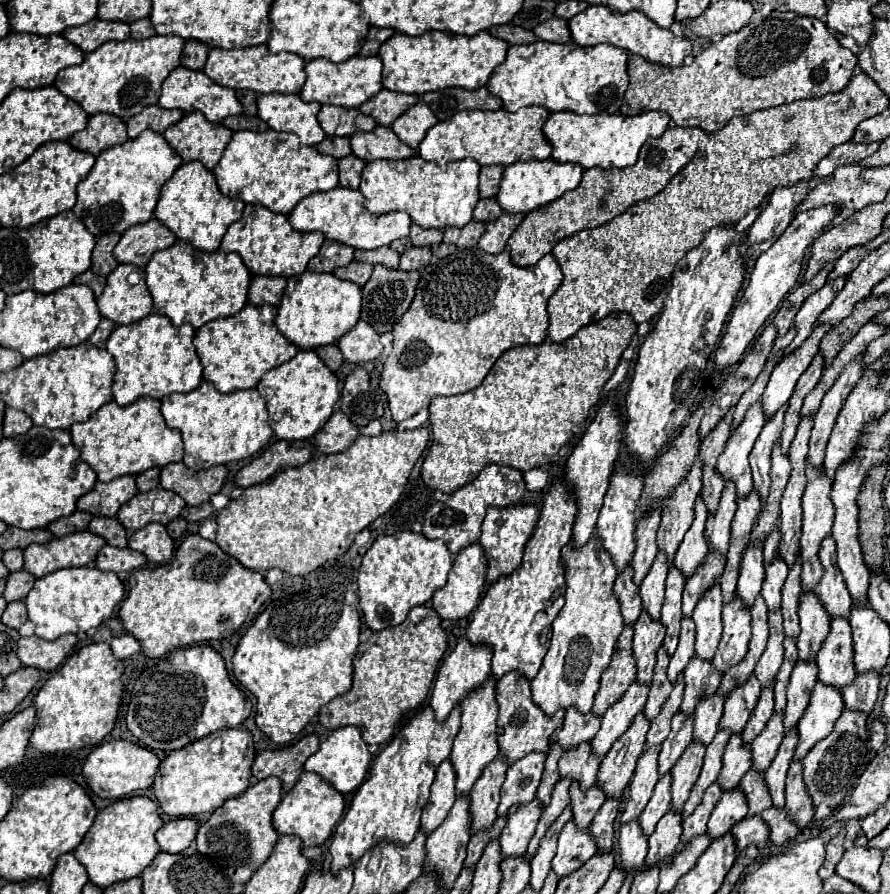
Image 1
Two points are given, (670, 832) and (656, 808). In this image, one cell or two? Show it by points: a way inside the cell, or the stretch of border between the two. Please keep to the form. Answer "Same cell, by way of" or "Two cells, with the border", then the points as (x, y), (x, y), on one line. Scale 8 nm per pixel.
Two cells, with the border (648, 837), (654, 833), (660, 818), (663, 818), (664, 814), (671, 807)

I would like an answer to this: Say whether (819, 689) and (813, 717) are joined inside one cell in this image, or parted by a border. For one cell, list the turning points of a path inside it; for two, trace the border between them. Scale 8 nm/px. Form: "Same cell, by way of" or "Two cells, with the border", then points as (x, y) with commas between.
Same cell, by way of (817, 703)

